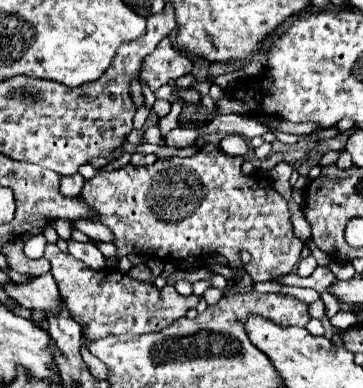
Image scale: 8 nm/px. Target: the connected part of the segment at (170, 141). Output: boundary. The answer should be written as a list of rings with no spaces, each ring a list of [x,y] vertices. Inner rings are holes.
[[[175,128],[165,136],[165,144],[167,146],[175,146],[175,148],[187,148],[193,146],[199,138],[199,130],[185,130],[185,128]]]

